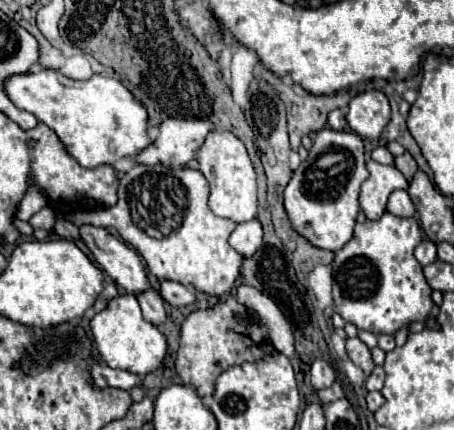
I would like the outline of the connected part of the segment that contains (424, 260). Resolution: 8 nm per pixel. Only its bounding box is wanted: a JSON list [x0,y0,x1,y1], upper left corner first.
[414,240,436,266]

